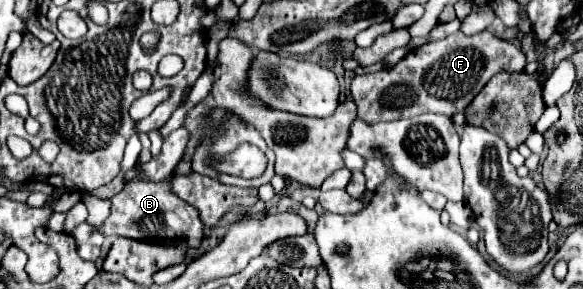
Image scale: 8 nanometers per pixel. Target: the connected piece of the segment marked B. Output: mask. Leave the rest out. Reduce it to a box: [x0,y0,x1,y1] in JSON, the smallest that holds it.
[99,173,203,247]

